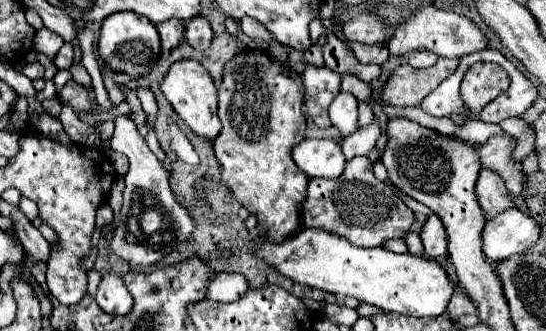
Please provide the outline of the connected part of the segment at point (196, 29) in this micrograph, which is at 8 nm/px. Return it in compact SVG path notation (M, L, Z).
M197 16L197 18L189 20L187 26L185 26L185 40L197 52L205 52L211 46L211 40L213 40L213 30L211 30L207 18Z

